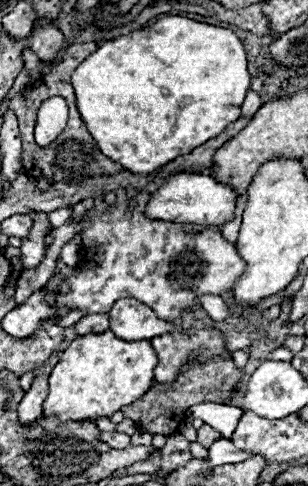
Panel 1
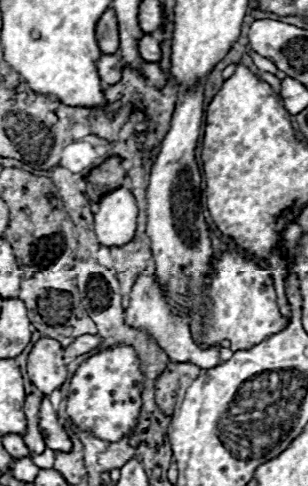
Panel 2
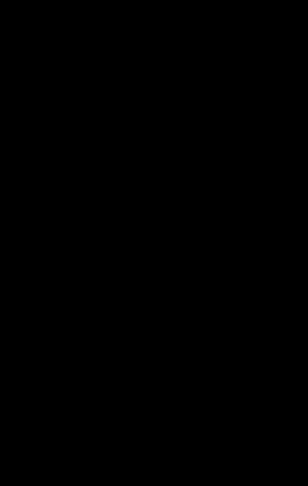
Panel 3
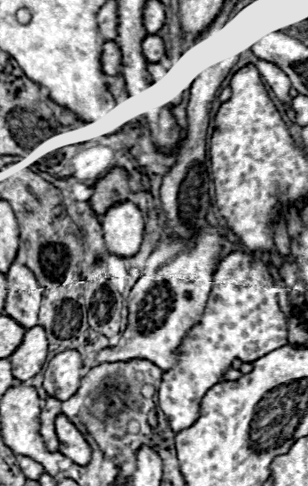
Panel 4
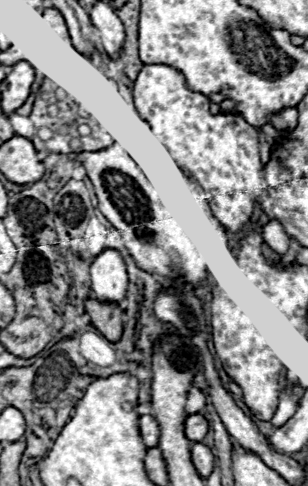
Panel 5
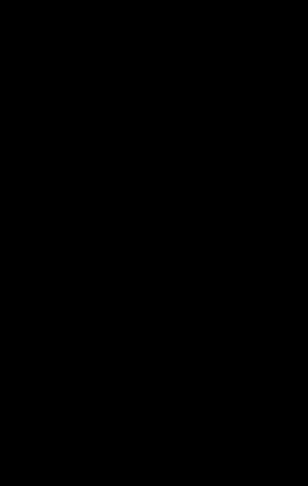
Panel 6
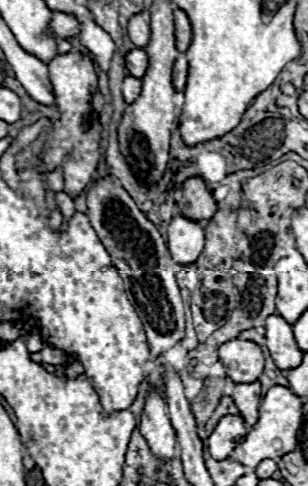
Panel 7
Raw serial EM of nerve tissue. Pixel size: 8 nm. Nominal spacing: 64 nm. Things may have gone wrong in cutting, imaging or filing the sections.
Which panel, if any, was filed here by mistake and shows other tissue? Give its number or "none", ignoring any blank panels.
1

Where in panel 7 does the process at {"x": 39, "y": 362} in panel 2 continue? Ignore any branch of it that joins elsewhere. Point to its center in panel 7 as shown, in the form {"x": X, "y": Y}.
{"x": 242, "y": 361}

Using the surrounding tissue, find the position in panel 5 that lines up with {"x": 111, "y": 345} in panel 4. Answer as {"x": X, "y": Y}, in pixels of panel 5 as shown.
{"x": 73, "y": 172}

